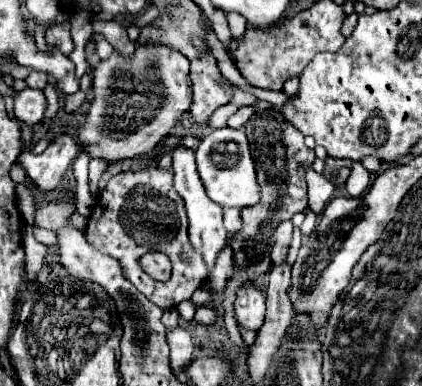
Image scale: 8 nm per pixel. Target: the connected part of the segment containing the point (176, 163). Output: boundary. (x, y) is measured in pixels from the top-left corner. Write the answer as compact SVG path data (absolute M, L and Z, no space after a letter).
M185 147L173 149L173 173L175 173L175 189L183 197L185 209L187 209L187 215L189 215L189 239L191 239L191 245L193 245L195 251L199 251L203 255L203 259L205 259L205 263L207 263L207 267L211 271L213 265L215 265L215 259L217 259L217 255L223 249L225 239L227 239L227 231L223 227L223 207L219 207L217 203L213 203L207 197L205 187L203 187L203 183L199 179L197 167L195 167L195 153L191 149L185 149Z

